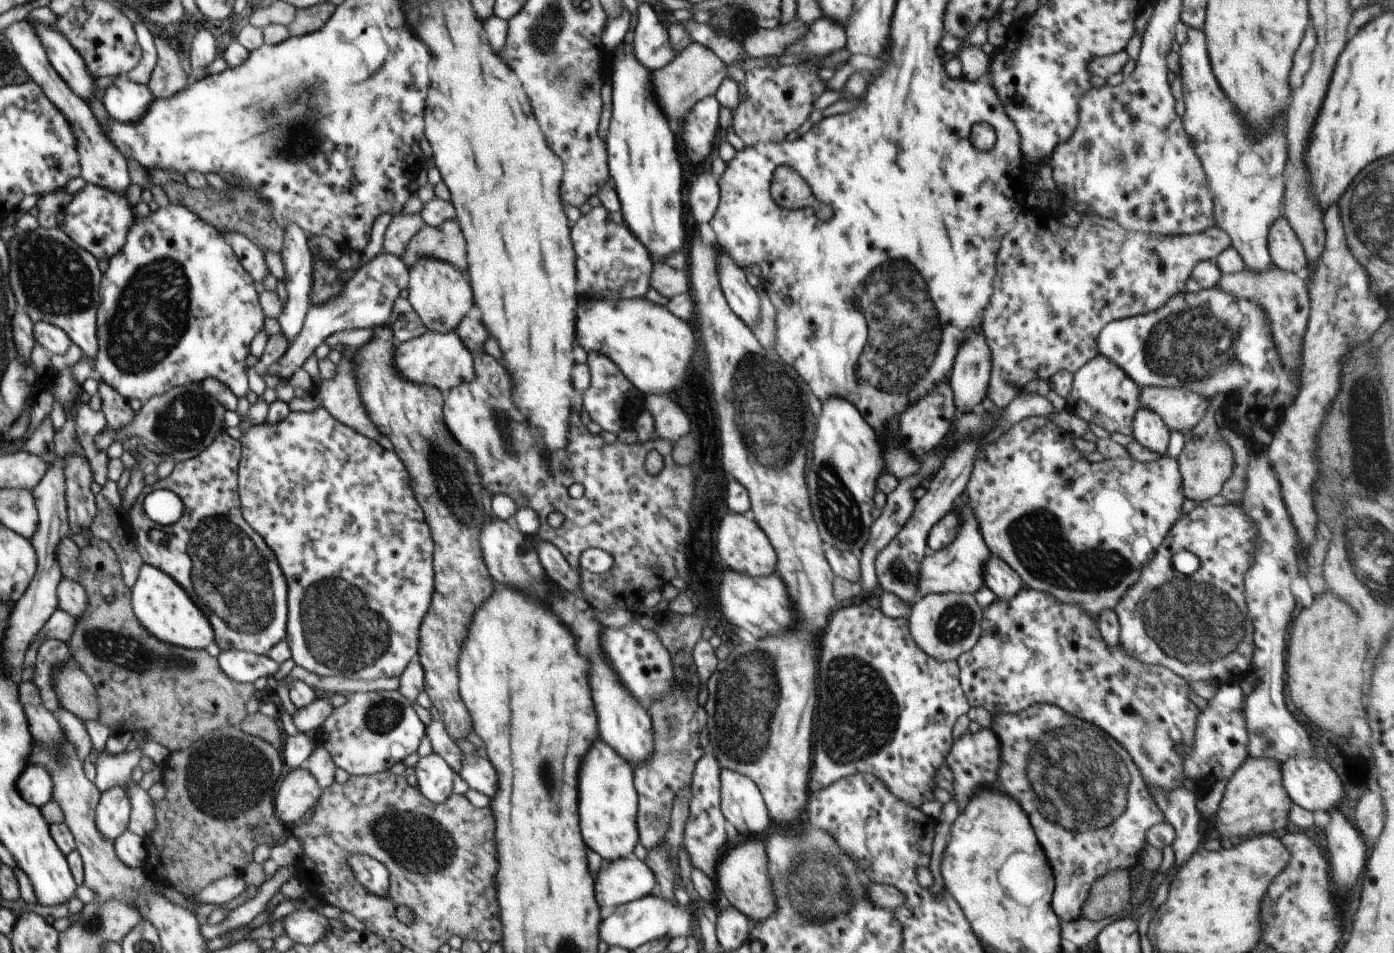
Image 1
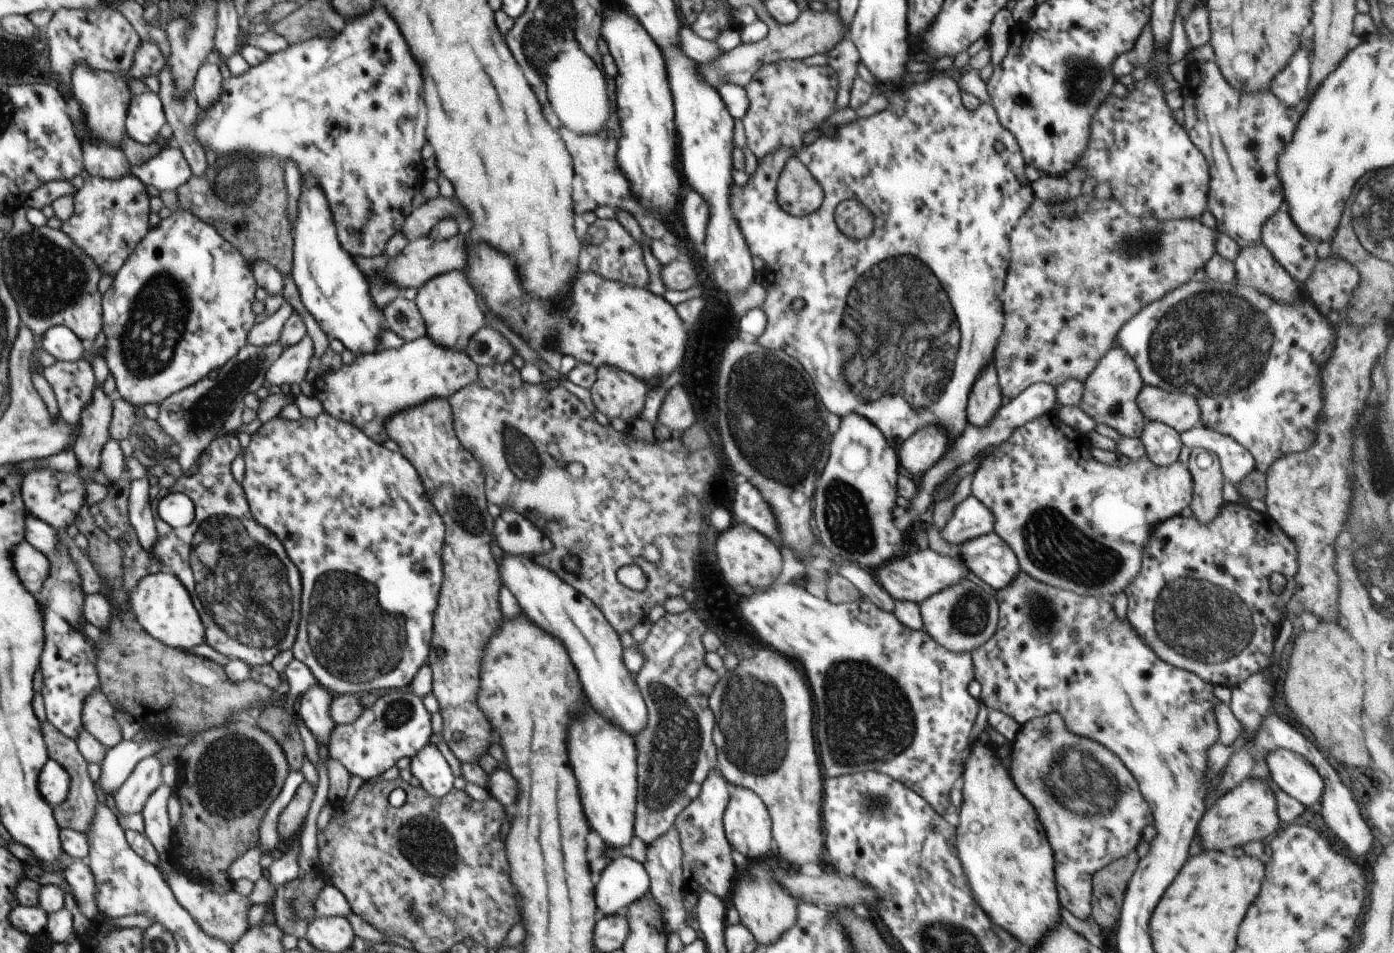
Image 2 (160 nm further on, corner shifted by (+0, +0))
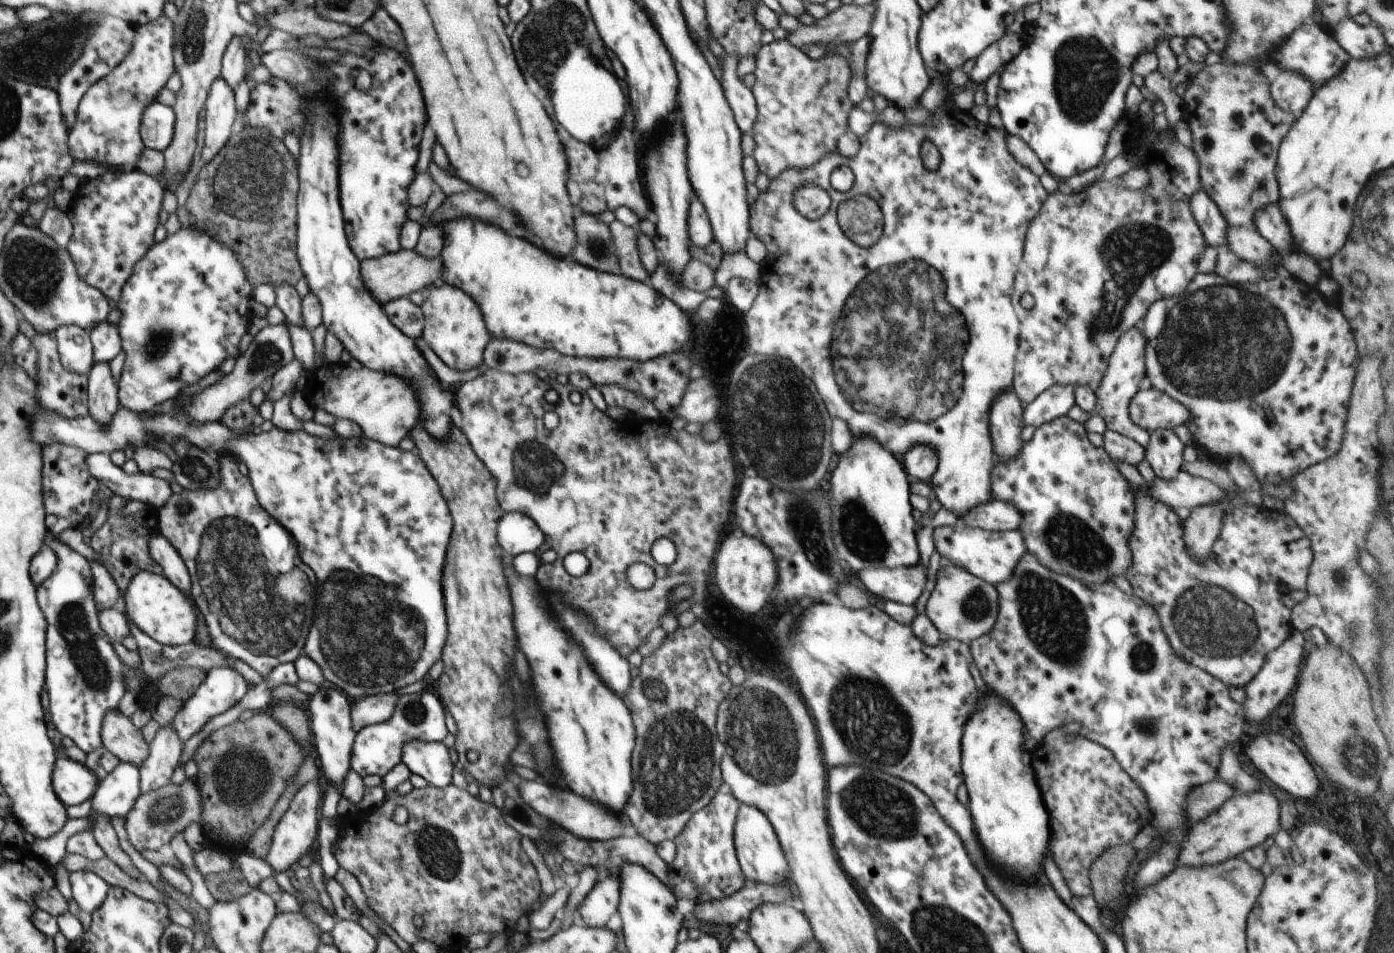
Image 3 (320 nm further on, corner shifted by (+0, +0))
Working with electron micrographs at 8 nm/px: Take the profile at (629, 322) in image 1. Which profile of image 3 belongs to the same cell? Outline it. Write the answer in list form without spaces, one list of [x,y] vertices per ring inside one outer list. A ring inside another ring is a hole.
[[[458,218],[454,222],[448,220],[440,226],[446,234],[446,244],[441,253],[444,270],[440,282],[452,284],[472,296],[472,300],[482,310],[492,338],[508,338],[530,344],[534,348],[554,348],[568,356],[648,362],[680,351],[690,336],[688,313],[654,290],[650,284],[642,284],[623,275],[601,272],[572,260],[554,258],[528,240],[510,236],[482,220],[474,220],[474,230],[472,218]]]

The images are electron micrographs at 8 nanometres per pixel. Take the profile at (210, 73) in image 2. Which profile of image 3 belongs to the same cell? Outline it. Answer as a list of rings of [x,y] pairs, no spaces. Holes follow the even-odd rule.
[[[220,77],[208,92],[207,112],[204,112],[202,124],[204,126],[204,148],[200,154],[202,163],[211,162],[231,138],[237,112],[234,91]]]

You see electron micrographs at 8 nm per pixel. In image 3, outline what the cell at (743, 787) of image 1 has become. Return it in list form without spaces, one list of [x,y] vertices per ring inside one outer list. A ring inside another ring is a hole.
[[[740,803],[736,824],[734,824],[734,850],[738,863],[745,875],[747,883],[774,884],[782,886],[788,882],[788,860],[784,856],[784,850],[780,848],[778,836],[770,824],[770,820],[754,806]]]

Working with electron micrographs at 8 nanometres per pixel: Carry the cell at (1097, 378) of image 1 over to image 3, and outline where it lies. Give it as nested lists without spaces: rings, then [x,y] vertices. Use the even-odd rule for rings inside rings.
[[[1140,325],[1130,328],[1128,332],[1124,332],[1124,335],[1112,350],[1112,355],[1108,358],[1108,368],[1104,372],[1104,378],[1100,380],[1098,388],[1094,390],[1094,394],[1096,394],[1094,414],[1098,414],[1104,419],[1108,430],[1118,432],[1118,434],[1138,442],[1144,449],[1150,442],[1150,433],[1132,422],[1129,410],[1132,398],[1139,392],[1140,383],[1146,377],[1145,349],[1146,338],[1142,334]]]

